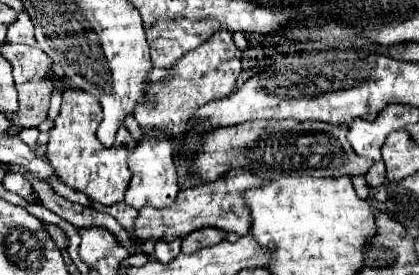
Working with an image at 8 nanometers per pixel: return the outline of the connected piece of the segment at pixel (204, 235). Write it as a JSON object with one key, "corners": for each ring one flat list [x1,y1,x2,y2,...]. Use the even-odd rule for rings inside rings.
{"corners":[[212,227,198,229,196,233,190,233,188,237,182,239,182,253,194,253,198,249,216,245,224,239,226,239,226,231,222,231,222,229,212,229]]}

